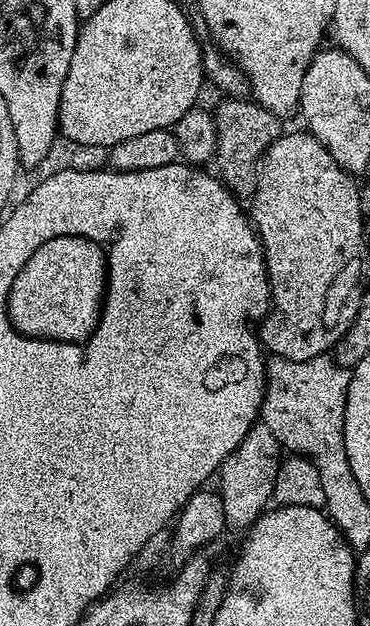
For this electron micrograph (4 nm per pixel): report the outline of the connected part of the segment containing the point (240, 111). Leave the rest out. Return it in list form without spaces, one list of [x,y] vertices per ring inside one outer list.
[[[244,96],[241,98],[224,97],[223,103],[219,107],[214,107],[213,113],[215,116],[215,127],[217,128],[217,148],[213,159],[214,165],[219,165],[217,169],[218,177],[221,179],[224,186],[240,200],[250,200],[255,196],[255,189],[259,183],[259,167],[263,160],[263,155],[267,149],[277,141],[281,133],[280,115],[269,112],[258,102],[250,97]]]

